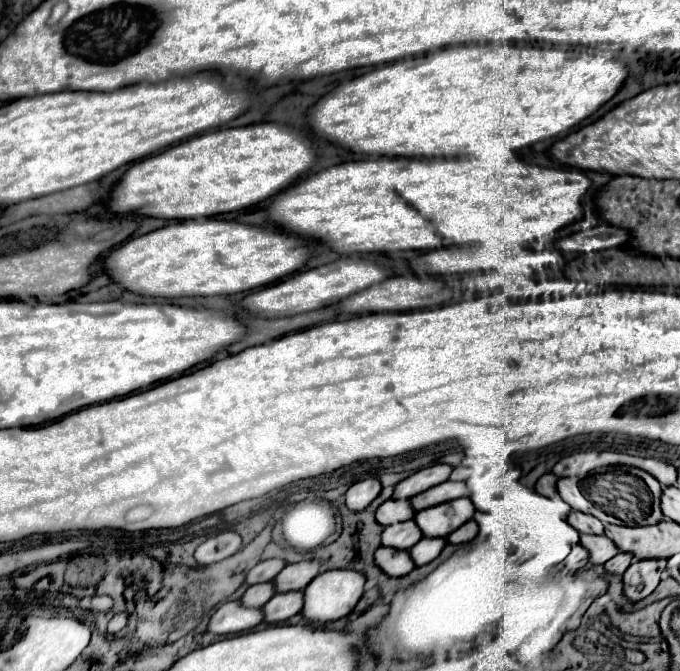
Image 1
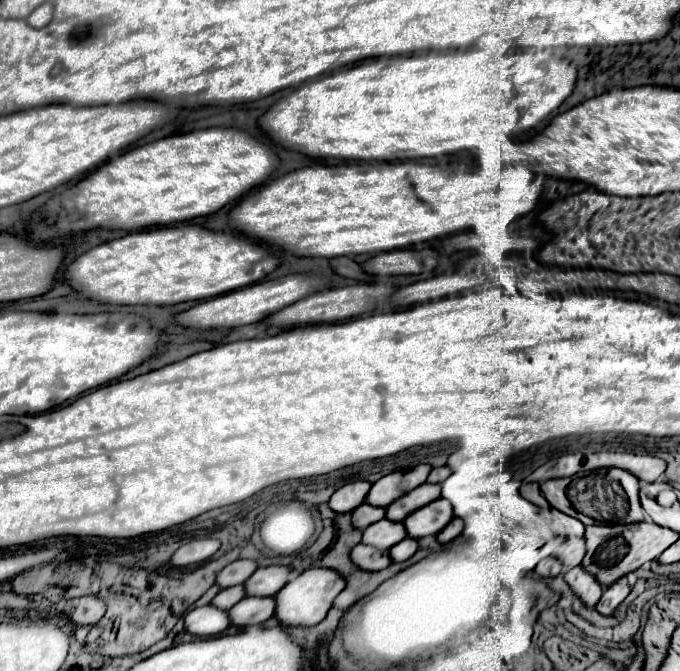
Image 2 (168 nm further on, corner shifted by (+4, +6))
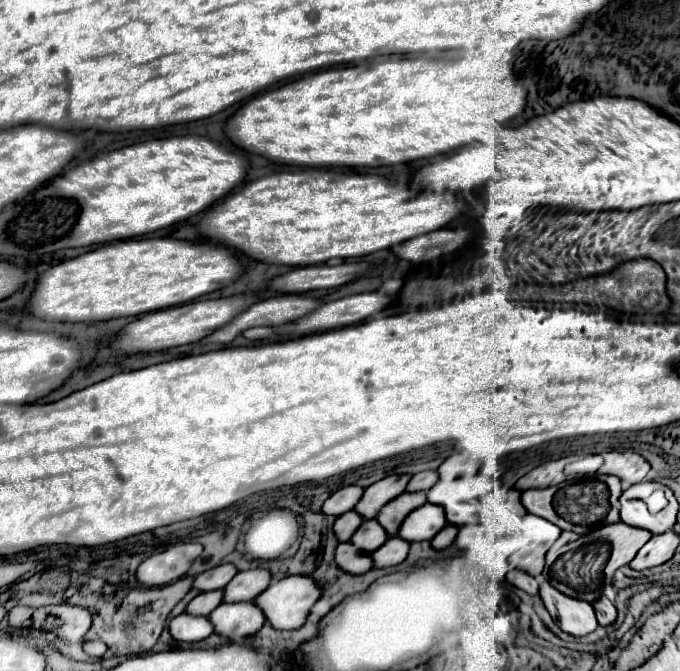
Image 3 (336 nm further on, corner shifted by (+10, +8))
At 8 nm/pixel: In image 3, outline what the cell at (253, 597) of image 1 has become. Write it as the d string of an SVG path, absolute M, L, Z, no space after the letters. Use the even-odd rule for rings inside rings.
M216 590L216 592L202 592L198 594L186 608L188 614L194 614L194 616L208 616L216 606L222 604L222 598L224 598L224 592L222 590Z

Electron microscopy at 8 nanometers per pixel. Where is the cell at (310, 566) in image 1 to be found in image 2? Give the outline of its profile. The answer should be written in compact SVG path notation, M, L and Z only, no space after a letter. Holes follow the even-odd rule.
M288 566L258 568L250 580L246 580L246 596L274 596L288 582Z

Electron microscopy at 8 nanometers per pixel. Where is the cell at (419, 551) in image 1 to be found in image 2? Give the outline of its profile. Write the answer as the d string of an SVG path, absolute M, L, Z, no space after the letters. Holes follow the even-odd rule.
M406 538L406 540L398 542L398 544L394 544L394 548L390 548L390 558L392 558L392 562L404 562L416 550L418 550L418 542L414 538Z

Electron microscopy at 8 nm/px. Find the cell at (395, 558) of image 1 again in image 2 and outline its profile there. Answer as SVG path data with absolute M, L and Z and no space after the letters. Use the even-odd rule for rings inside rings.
M356 544L350 552L350 558L360 570L370 570L370 572L382 570L392 562L388 554L376 550L372 546L366 546L366 544Z

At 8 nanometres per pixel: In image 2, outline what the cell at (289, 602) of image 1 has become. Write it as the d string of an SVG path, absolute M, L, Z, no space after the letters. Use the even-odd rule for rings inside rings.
M260 596L242 598L238 604L234 604L234 608L228 610L230 624L236 628L260 626L274 616L274 608L276 608L274 598L260 598Z

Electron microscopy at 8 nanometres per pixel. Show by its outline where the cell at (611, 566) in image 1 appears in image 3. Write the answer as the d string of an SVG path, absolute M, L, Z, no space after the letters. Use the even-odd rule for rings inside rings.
M544 578L540 584L540 596L548 612L560 622L560 628L572 636L584 636L598 628L594 608L590 602L562 594L550 584L550 578Z

